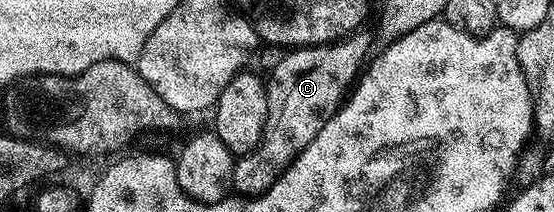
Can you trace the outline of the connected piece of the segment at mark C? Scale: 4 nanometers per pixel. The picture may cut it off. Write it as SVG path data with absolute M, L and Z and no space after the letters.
M365 33L351 34L340 42L330 42L327 46L302 46L282 53L285 55L274 64L273 75L267 78L267 124L263 124L263 136L251 153L240 155L233 163L232 189L238 195L252 196L267 192L267 188L271 188L271 184L279 180L281 173L303 153L307 144L311 144L311 140L319 136L323 124L336 116L347 91L356 83L370 57L369 45L372 44L373 38Z

